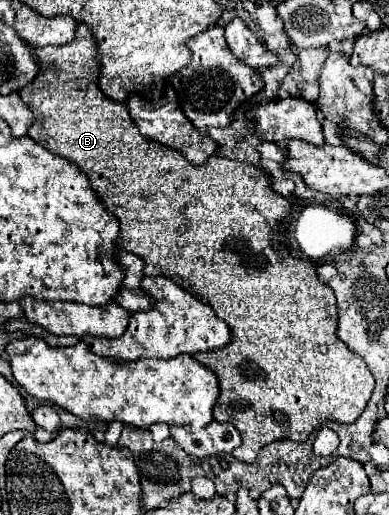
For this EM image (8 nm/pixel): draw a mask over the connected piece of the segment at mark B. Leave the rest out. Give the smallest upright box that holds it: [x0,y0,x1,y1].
[17,23,373,461]

